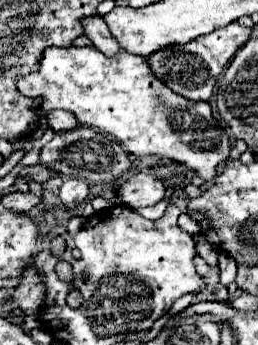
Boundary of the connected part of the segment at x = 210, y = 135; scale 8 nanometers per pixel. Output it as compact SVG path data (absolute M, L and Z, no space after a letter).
M94 46L46 48L40 70L18 78L20 94L40 100L40 122L32 136L38 140L46 132L46 118L52 110L68 110L80 124L100 128L114 136L128 154L166 156L188 168L204 180L212 180L212 170L230 156L226 130L214 120L208 102L190 102L168 90L160 78L154 78L146 58L120 52L112 58Z

